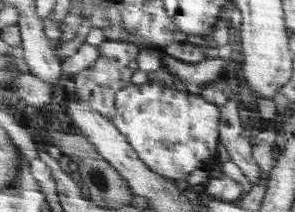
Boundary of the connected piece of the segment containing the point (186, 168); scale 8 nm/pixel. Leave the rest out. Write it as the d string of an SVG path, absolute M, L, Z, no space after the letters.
M151 81L141 85L130 83L119 90L110 121L125 135L146 166L164 178L186 179L201 168L205 160L217 156L219 107L187 91L180 92Z

